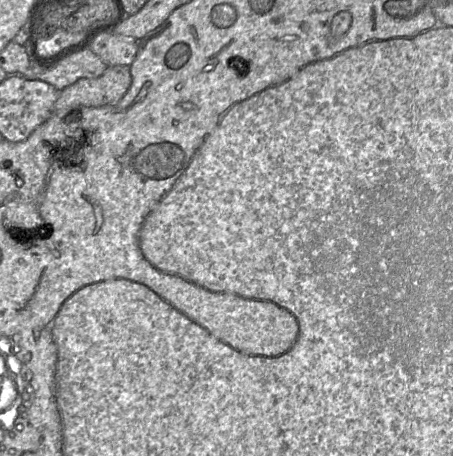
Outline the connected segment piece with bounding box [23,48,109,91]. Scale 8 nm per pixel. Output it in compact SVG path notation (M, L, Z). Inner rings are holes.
M88 48L49 63L36 62L30 58L30 67L23 76L47 82L62 91L82 78L101 76L108 67Z

